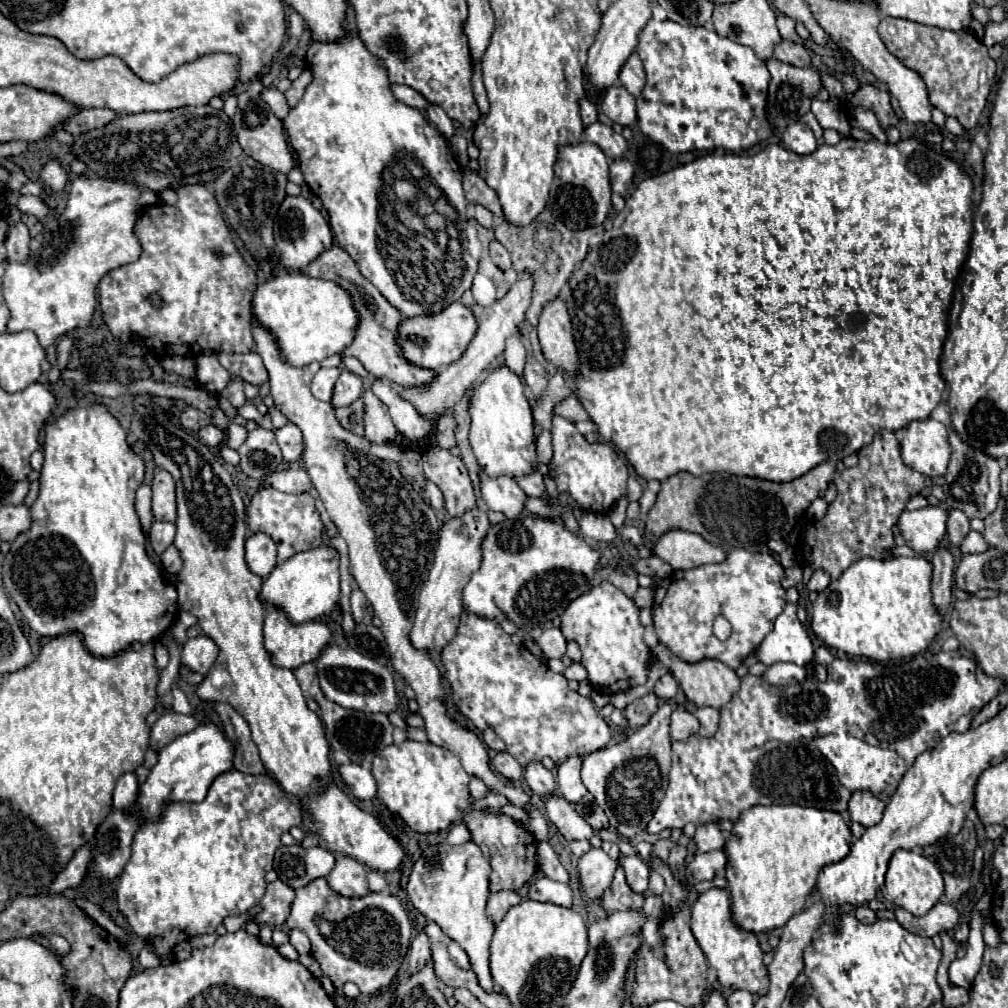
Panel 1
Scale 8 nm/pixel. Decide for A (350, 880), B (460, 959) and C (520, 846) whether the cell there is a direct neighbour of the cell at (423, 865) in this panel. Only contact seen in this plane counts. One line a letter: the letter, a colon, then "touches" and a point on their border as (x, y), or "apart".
A: apart
B: touches (464, 951)
C: touches (489, 862)

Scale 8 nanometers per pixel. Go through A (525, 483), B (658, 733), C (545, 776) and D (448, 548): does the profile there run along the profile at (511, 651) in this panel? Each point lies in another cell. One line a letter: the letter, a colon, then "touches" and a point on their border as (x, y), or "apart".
A: apart
B: touches (598, 749)
C: touches (531, 761)
D: touches (459, 617)

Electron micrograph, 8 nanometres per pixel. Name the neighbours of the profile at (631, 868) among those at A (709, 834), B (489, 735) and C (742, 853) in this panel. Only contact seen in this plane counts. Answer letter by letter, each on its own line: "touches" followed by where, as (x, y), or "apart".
A: apart
B: apart
C: apart

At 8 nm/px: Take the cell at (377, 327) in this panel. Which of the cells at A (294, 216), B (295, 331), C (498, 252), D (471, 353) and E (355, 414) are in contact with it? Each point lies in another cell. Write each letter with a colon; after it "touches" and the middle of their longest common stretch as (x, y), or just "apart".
A: touches (318, 256)
B: touches (350, 297)
C: apart
D: touches (416, 386)
E: apart

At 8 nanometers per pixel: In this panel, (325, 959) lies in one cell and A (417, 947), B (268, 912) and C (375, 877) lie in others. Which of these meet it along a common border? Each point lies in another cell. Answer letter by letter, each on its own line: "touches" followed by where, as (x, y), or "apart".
A: touches (407, 951)
B: touches (290, 907)
C: touches (378, 891)

